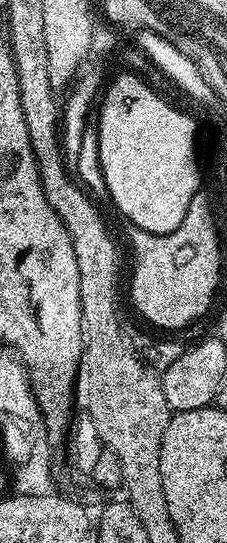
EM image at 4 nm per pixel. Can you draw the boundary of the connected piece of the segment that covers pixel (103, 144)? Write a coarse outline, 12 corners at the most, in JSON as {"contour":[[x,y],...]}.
{"contour":[[139,86],[98,111],[107,193],[168,234],[196,191],[193,134]]}

